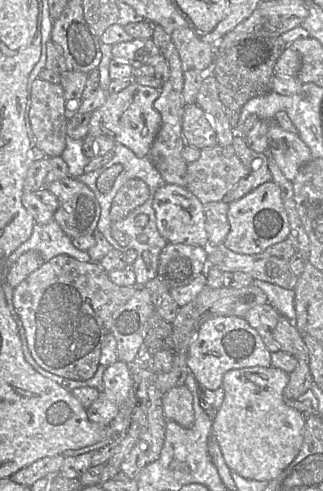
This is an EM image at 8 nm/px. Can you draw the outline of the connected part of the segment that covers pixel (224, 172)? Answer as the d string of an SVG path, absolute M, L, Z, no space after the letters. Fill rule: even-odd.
M216 145L201 150L200 157L187 164L186 188L205 205L222 201L247 174L233 146Z

